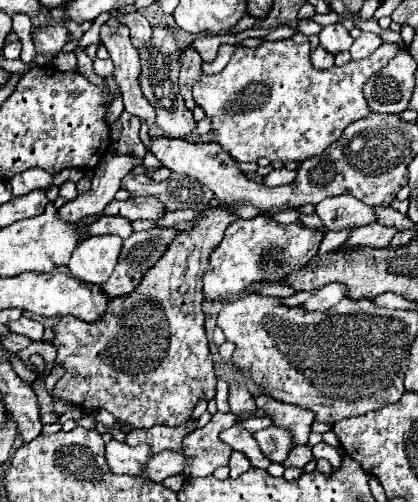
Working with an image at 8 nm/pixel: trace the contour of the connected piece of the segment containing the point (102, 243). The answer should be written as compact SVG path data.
M116 235L86 237L74 249L68 269L80 281L102 285L112 275L118 263L120 249L122 249L122 239Z

